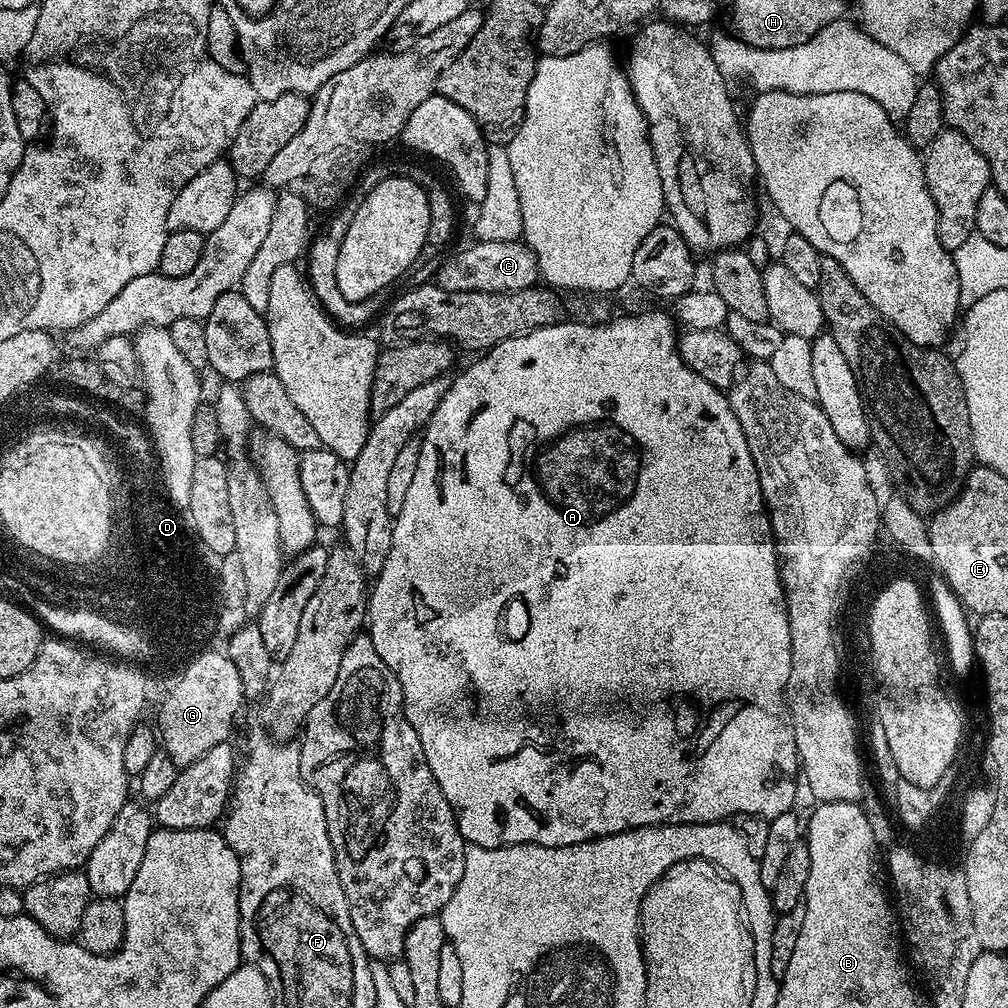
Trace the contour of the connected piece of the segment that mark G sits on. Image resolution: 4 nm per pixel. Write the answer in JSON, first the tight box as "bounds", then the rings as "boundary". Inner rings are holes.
{"bounds":[158,651,245,769],"boundary":[[[223,651],[204,652],[196,656],[184,668],[184,673],[172,684],[172,689],[160,704],[160,724],[158,740],[177,766],[184,769],[214,746],[225,743],[232,732],[232,723],[240,712],[240,704],[245,701],[242,678],[236,663]]]}

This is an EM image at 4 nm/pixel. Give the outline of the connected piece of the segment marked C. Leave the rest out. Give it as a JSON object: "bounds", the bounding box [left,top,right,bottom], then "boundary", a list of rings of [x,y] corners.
{"bounds":[434,239,540,292],"boundary":[[[523,239],[510,242],[472,242],[469,248],[452,256],[434,276],[435,283],[447,292],[517,292],[537,287],[540,263],[534,250]]]}

